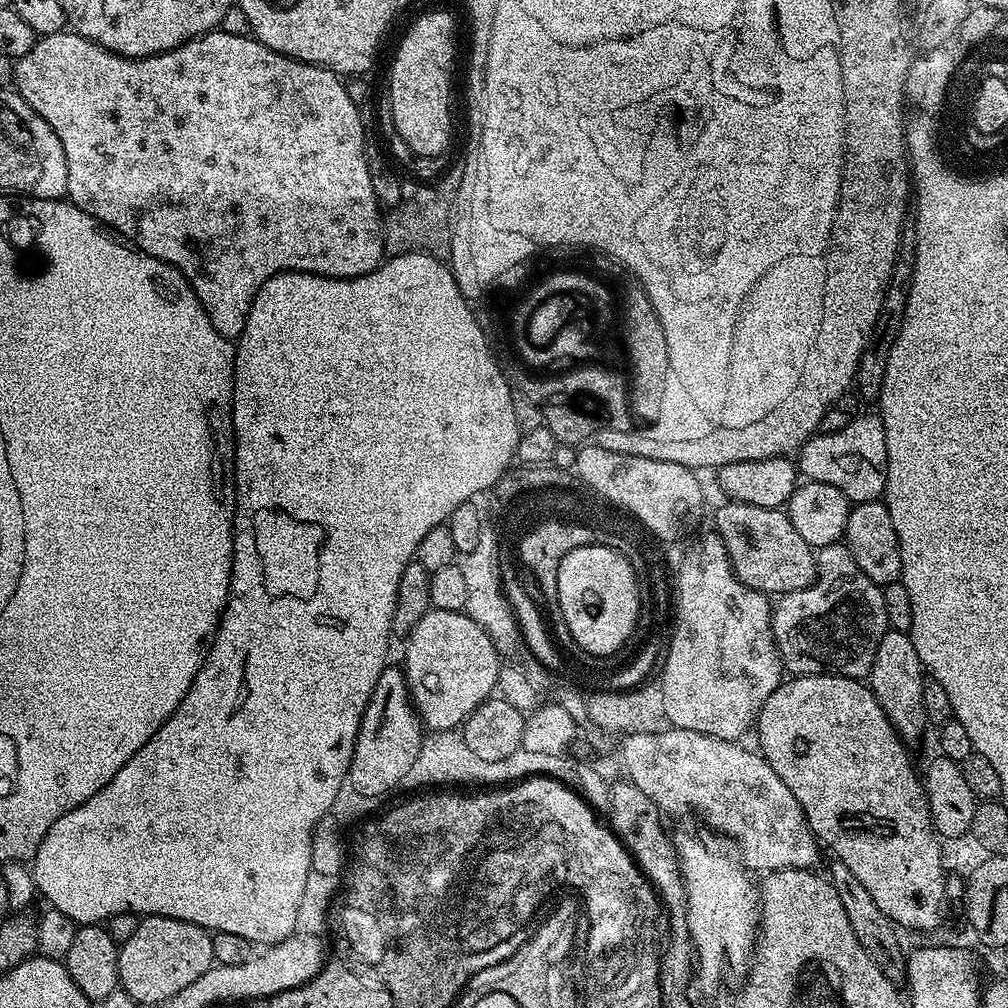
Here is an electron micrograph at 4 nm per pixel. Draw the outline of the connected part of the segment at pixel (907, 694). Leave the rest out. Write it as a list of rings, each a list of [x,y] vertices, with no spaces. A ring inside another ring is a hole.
[[[907,632],[884,633],[882,642],[878,642],[878,654],[874,654],[874,666],[870,673],[870,687],[878,698],[883,710],[891,718],[900,739],[913,742],[930,728],[924,701],[924,685],[926,669],[918,658],[918,650],[914,646],[911,635]]]

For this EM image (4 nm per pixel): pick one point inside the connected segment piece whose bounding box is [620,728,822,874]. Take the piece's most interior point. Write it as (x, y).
(735, 790)

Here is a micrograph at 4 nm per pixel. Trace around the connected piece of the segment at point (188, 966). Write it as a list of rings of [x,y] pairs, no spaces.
[[[143,917],[138,930],[134,930],[134,935],[125,944],[119,945],[119,949],[119,987],[140,1006],[155,1006],[158,1002],[174,998],[178,990],[186,990],[190,982],[202,978],[202,974],[214,966],[212,938],[208,929],[178,918]]]

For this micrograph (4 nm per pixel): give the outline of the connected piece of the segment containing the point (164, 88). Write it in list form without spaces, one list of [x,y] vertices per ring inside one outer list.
[[[65,30],[41,35],[36,45],[15,61],[14,88],[61,139],[68,171],[67,199],[123,235],[140,251],[165,260],[179,270],[195,290],[218,334],[239,338],[258,290],[280,272],[312,272],[316,276],[349,280],[373,272],[386,259],[382,207],[375,198],[367,166],[368,140],[364,136],[364,120],[360,117],[362,110],[350,102],[345,81],[328,68],[283,56],[251,35],[226,34],[219,30],[195,36],[158,56],[139,58],[119,56],[85,36]]]

